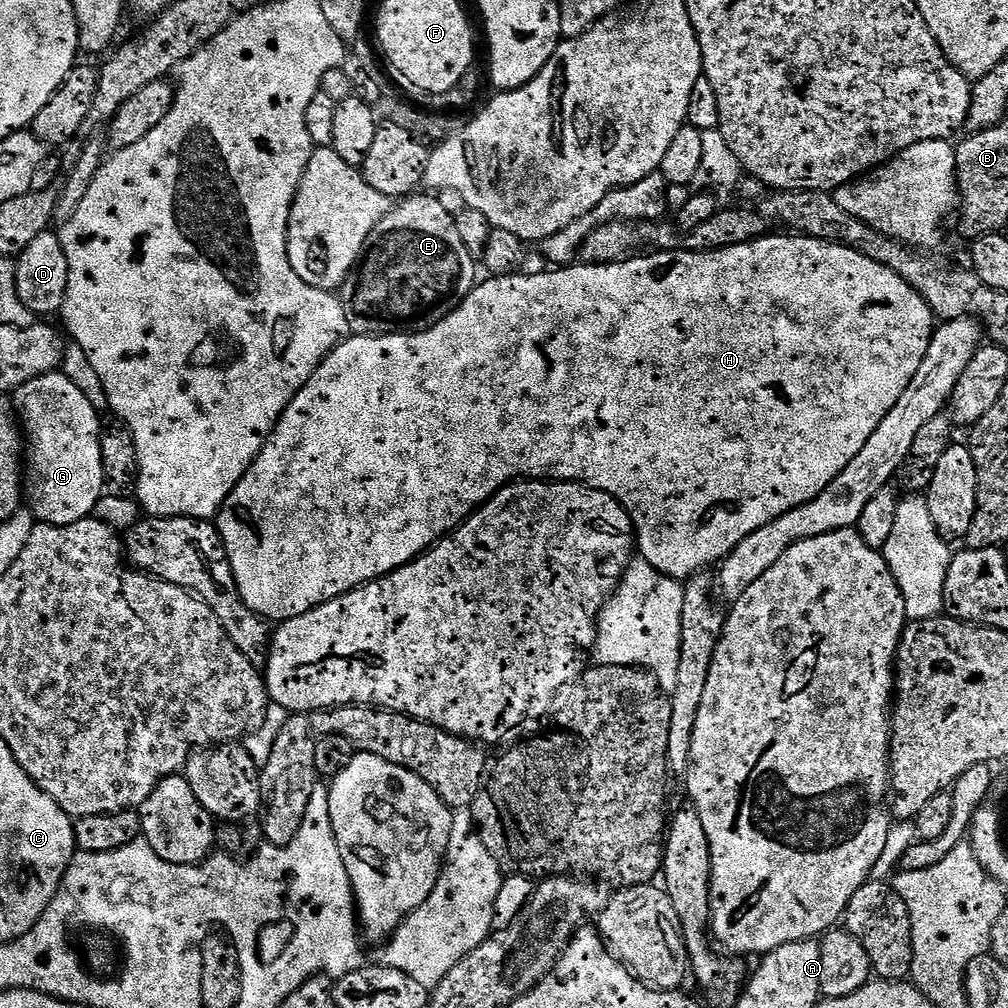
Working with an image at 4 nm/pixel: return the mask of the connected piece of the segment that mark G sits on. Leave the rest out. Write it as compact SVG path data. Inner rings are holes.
M60 370L42 374L15 389L14 407L26 441L26 504L33 517L41 524L58 526L89 519L106 492L100 449L101 413L94 410L90 398Z

